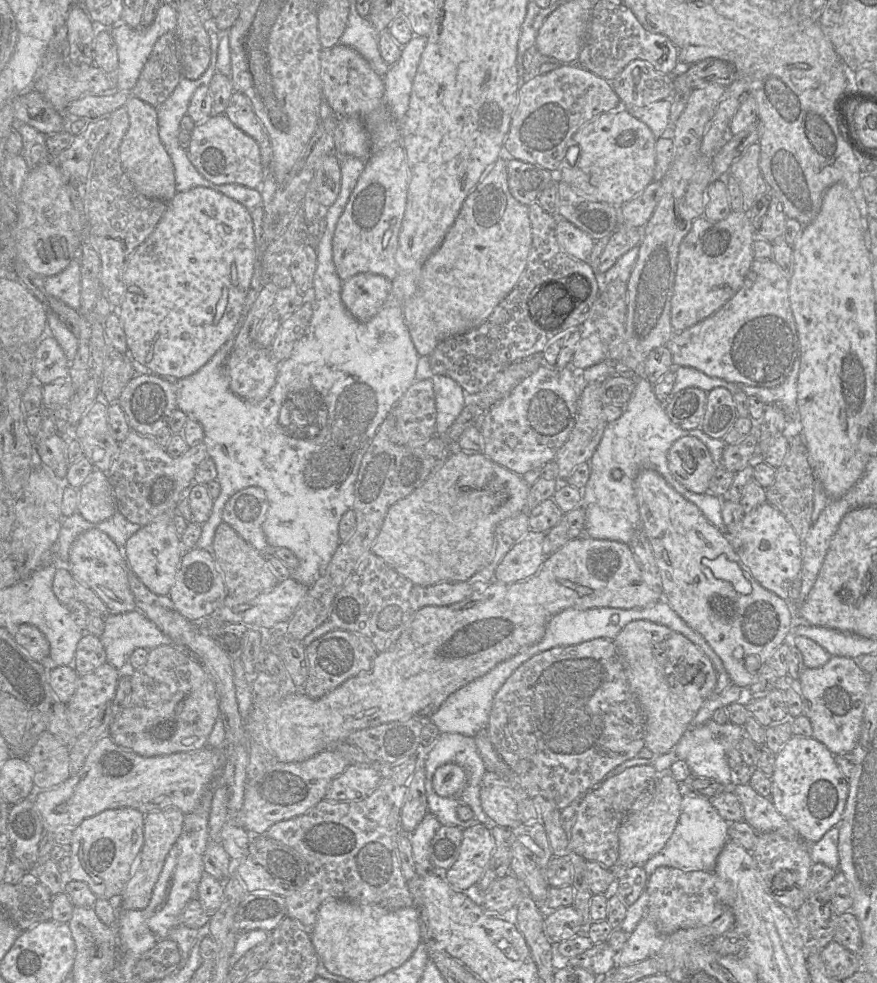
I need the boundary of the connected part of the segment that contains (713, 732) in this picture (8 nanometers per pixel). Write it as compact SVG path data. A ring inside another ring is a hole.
M709 720L699 726L688 728L682 735L673 752L678 760L684 760L689 766L692 777L702 777L713 779L725 787L733 787L735 784L731 780L731 768L726 761L725 751L729 747L737 746L740 739L746 735L742 726L738 726L731 722L725 724L717 724L713 720ZM696 746L702 746L705 751L705 758L697 763L689 761L689 751Z

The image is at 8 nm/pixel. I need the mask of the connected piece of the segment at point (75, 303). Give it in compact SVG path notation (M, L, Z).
M74 258L59 274L45 278L45 289L75 310L81 305L81 264Z

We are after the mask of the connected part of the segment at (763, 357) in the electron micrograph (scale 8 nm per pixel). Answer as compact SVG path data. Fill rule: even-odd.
M754 259L745 277L742 287L728 302L726 302L725 305L723 305L713 315L709 316L698 324L687 328L681 332L674 333L670 341L665 345L665 347L667 347L672 354L673 367L692 367L705 373L710 377L720 378L730 383L742 383L748 386L764 388L774 388L779 386L784 382L784 380L792 371L795 360L800 359L800 340L792 309L790 306L788 277L783 273L781 268L773 259Z

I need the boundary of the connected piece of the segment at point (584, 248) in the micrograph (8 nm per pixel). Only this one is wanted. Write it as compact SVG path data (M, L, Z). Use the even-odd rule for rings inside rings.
M566 219L557 222L557 240L573 258L586 261L593 250L595 240Z

